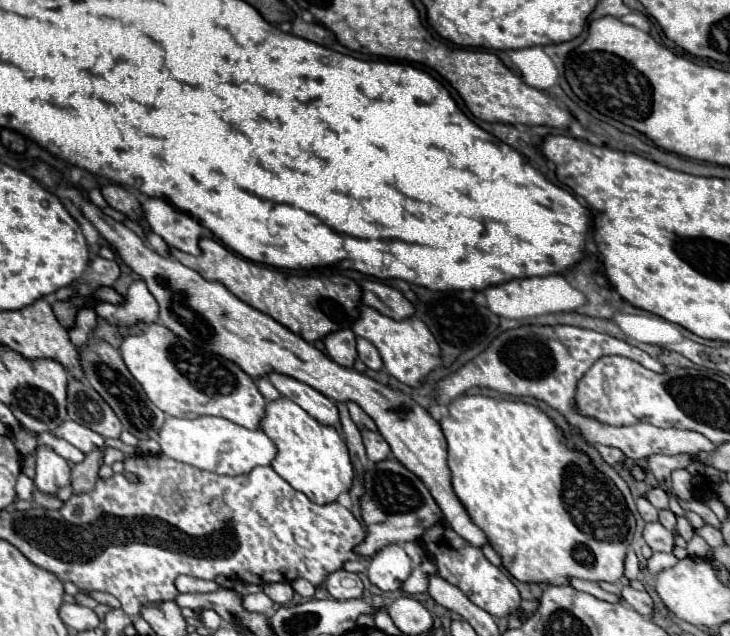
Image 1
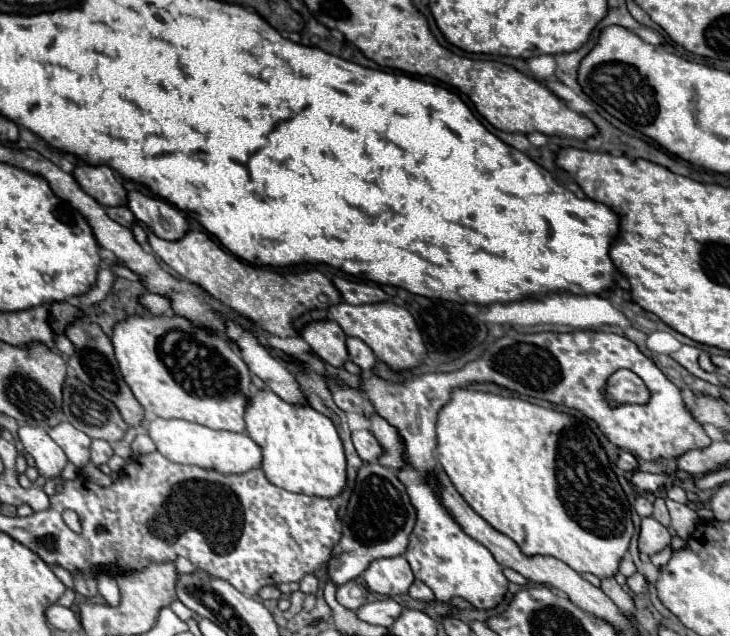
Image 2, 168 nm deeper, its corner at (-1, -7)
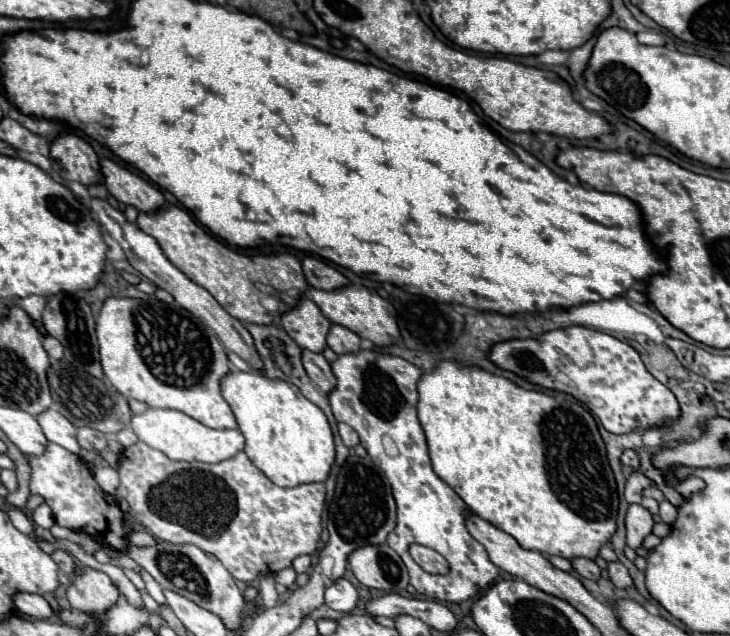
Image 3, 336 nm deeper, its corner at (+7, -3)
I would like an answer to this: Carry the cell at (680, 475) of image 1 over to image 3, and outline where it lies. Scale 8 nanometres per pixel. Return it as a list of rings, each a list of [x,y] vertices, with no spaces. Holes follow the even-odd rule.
[[[663,500],[663,502],[659,502],[659,516],[665,524],[673,524],[677,518],[677,508],[671,502]]]

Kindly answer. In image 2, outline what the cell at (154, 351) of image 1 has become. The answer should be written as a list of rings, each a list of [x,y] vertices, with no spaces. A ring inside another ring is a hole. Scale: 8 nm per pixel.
[[[129,316],[115,324],[111,342],[125,382],[147,414],[245,432],[245,404],[253,394],[251,372],[223,334],[197,328],[181,316]]]

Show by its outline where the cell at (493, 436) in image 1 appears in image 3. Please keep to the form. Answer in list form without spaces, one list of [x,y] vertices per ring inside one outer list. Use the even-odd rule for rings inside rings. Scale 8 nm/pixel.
[[[441,360],[433,368],[433,372],[425,372],[417,382],[417,392],[419,392],[417,416],[419,416],[419,422],[423,426],[425,438],[427,438],[429,456],[431,456],[431,462],[435,466],[433,470],[437,472],[437,476],[443,482],[447,482],[463,498],[463,502],[471,508],[473,514],[477,514],[483,520],[491,522],[493,526],[501,528],[503,532],[513,536],[519,542],[519,546],[523,546],[527,550],[537,550],[541,554],[555,554],[555,556],[563,556],[567,560],[575,558],[575,556],[595,558],[599,554],[599,548],[611,540],[611,536],[615,534],[615,516],[617,516],[617,506],[619,506],[617,486],[615,486],[611,466],[607,462],[605,444],[603,444],[603,438],[597,430],[595,418],[591,416],[591,412],[587,408],[583,410],[583,404],[579,404],[575,400],[571,400],[571,402],[559,400],[555,396],[549,396],[549,394],[537,392],[537,390],[525,390],[503,376],[491,374],[491,372],[477,368],[477,366],[465,366],[457,360]]]

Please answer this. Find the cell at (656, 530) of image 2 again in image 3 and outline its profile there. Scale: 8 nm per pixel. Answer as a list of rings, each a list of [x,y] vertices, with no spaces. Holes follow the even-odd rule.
[[[631,504],[625,516],[625,528],[627,528],[627,546],[639,548],[643,538],[651,534],[653,518],[641,504]]]

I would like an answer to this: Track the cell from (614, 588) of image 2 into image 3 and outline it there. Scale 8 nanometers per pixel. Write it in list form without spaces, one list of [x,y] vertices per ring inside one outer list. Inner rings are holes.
[[[581,556],[579,558],[573,558],[571,560],[571,566],[583,578],[589,578],[589,580],[599,580],[601,578],[599,566],[593,560],[589,560],[589,558],[581,558]]]

